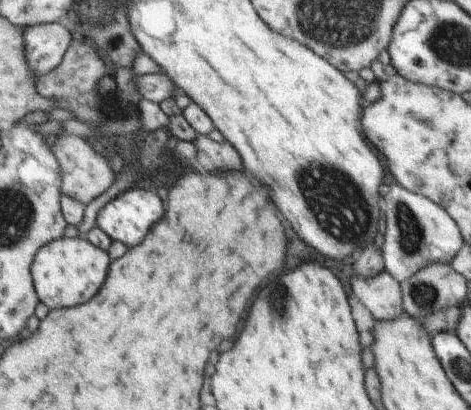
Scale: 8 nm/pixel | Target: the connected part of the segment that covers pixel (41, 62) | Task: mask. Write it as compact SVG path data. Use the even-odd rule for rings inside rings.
M64 22L27 25L23 28L26 61L34 70L35 84L41 75L53 70L67 52L72 33Z

